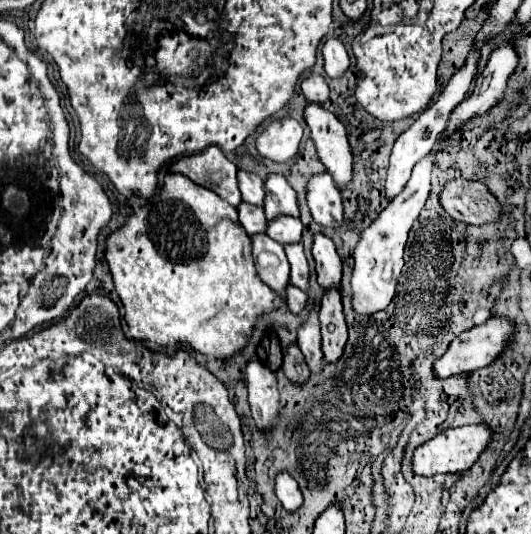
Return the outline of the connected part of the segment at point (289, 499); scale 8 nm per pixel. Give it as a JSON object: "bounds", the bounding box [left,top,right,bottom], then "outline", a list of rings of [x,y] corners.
{"bounds":[275,471,303,511],"outline":[[[287,471],[277,473],[277,477],[275,477],[275,495],[279,497],[279,501],[283,503],[283,507],[287,511],[295,511],[303,503],[297,481]]]}

